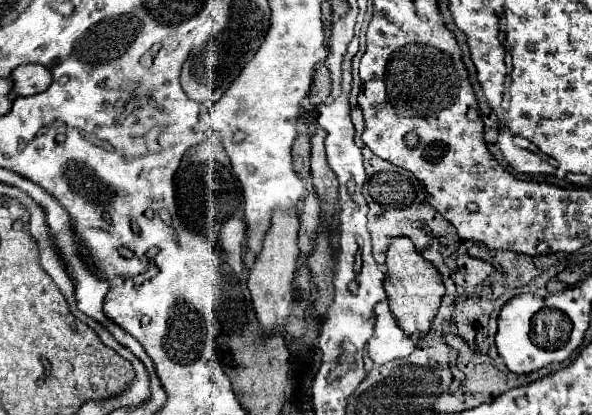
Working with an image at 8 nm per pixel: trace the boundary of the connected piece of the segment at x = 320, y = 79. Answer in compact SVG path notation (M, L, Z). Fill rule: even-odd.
M318 63L316 65L316 73L314 73L314 79L312 79L312 87L310 87L310 103L312 105L320 105L326 101L326 97L330 95L330 89L332 89L332 79L330 79L330 71L326 69L324 63Z

